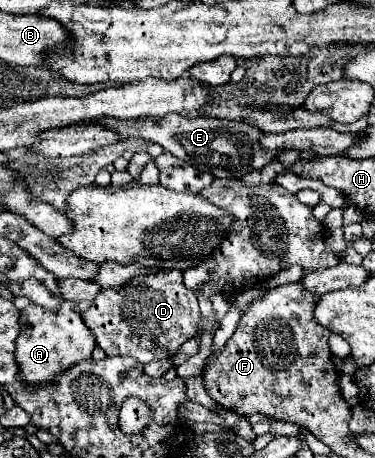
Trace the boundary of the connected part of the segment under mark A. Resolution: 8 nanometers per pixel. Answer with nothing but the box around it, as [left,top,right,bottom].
[17,301,97,383]

